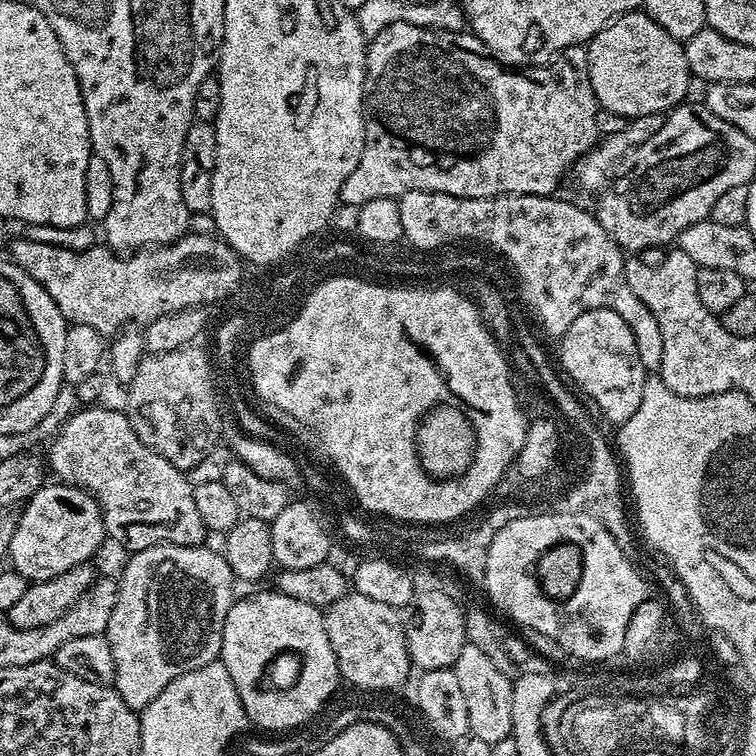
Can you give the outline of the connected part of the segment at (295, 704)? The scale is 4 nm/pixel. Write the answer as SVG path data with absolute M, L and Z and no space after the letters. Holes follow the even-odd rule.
M269 590L269 592L252 592L249 596L233 599L230 610L226 614L226 626L222 630L222 646L220 661L226 666L230 678L234 682L234 690L238 690L238 698L244 707L244 715L249 721L257 724L257 729L268 734L284 734L287 728L296 728L304 724L332 695L342 681L334 650L330 646L330 638L326 634L324 612L310 606L310 602L298 602L298 598L290 598L286 594ZM292 651L300 656L300 673L289 688L279 688L267 680L268 663L283 652Z

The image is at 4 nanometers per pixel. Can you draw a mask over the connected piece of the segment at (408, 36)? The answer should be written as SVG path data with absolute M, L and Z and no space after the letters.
M394 22L394 26L386 26L382 34L378 34L366 48L364 58L364 149L362 158L354 164L354 171L346 182L342 182L340 204L365 204L373 198L391 196L399 198L410 190L426 190L454 194L462 198L478 198L488 200L491 196L551 196L556 187L563 182L576 167L576 163L591 148L596 147L601 139L595 114L598 105L596 95L588 73L588 49L585 45L575 44L564 48L547 64L535 66L509 66L494 55L471 31L438 32L434 28L419 28L406 22Z

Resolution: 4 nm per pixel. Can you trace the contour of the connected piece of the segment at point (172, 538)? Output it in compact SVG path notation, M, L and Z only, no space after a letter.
M84 406L60 428L60 433L48 448L46 464L57 481L85 488L100 504L104 519L104 531L109 541L128 548L129 553L141 552L155 544L177 544L178 546L203 545L206 529L198 510L194 506L194 485L181 469L175 468L166 458L150 450L134 434L127 415L115 412L112 406Z

